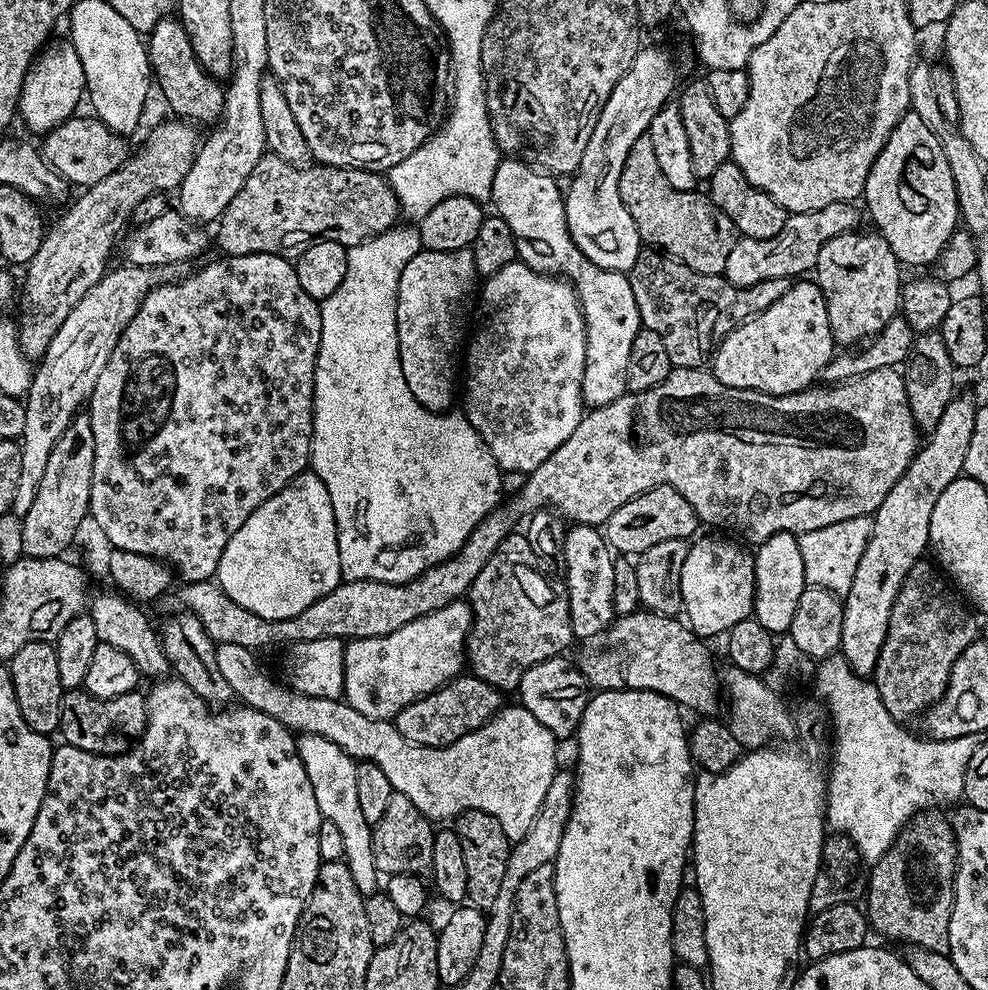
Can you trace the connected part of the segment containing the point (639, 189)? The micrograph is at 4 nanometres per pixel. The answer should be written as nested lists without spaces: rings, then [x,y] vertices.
[[[647,134],[638,138],[631,147],[620,179],[620,193],[623,204],[630,211],[630,216],[634,220],[635,226],[638,227],[643,243],[659,249],[671,256],[673,260],[680,260],[698,274],[724,275],[726,262],[730,258],[730,250],[734,250],[738,239],[734,222],[730,222],[730,218],[726,218],[726,214],[722,214],[722,210],[718,210],[718,206],[714,206],[712,199],[703,191],[674,190],[674,186],[670,186],[670,182],[666,182],[666,176],[662,174],[662,170],[658,170],[658,158],[655,157],[654,148]]]

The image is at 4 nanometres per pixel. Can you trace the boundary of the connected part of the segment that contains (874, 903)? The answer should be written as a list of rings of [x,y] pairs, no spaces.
[[[940,810],[917,812],[900,837],[892,843],[881,860],[871,865],[872,877],[866,880],[866,915],[871,931],[888,940],[901,940],[901,945],[947,953],[950,946],[950,914],[956,889],[956,832],[951,819]]]

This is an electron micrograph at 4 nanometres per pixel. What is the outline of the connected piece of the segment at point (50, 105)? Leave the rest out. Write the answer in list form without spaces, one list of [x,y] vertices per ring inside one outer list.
[[[70,41],[63,42],[60,48],[43,51],[32,63],[23,82],[18,114],[27,128],[38,136],[45,135],[64,120],[71,119],[77,111],[80,98],[83,99],[86,92],[85,74],[78,53]]]

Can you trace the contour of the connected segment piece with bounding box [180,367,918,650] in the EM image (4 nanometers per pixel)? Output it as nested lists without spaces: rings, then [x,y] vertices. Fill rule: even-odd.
[[[890,367],[872,370],[870,373],[853,376],[850,380],[824,387],[826,388],[813,387],[811,390],[805,391],[803,396],[799,392],[791,392],[789,396],[771,396],[758,390],[726,386],[722,382],[718,382],[718,378],[713,376],[711,371],[704,368],[673,368],[670,375],[661,384],[650,390],[628,392],[618,397],[614,402],[603,404],[601,408],[592,408],[585,411],[584,417],[578,422],[578,426],[574,426],[574,434],[570,434],[570,438],[566,438],[566,442],[562,442],[562,446],[558,446],[558,450],[554,450],[554,454],[550,454],[550,458],[546,458],[546,462],[542,462],[542,466],[538,466],[533,472],[527,473],[525,480],[528,481],[521,486],[520,493],[509,504],[504,502],[493,508],[492,513],[485,517],[484,521],[473,530],[470,538],[461,543],[460,550],[455,556],[442,561],[441,564],[434,565],[433,568],[428,568],[423,576],[418,576],[406,584],[391,584],[390,582],[378,582],[377,580],[344,580],[337,588],[330,590],[330,594],[318,598],[318,602],[314,602],[314,606],[306,606],[306,610],[302,610],[302,614],[285,620],[267,620],[258,614],[254,614],[254,610],[246,610],[246,606],[238,606],[238,602],[234,602],[234,598],[230,598],[221,590],[220,585],[212,580],[193,580],[185,583],[183,585],[185,588],[180,592],[180,600],[184,603],[181,605],[187,611],[195,614],[202,622],[208,637],[216,644],[246,646],[253,650],[268,648],[271,644],[291,646],[308,639],[338,638],[347,642],[394,634],[394,630],[402,630],[402,626],[406,626],[406,622],[414,622],[418,618],[430,615],[442,606],[453,604],[455,600],[461,599],[472,587],[474,578],[478,578],[478,570],[482,570],[482,566],[486,566],[490,554],[494,554],[496,547],[517,527],[516,519],[519,516],[527,518],[533,512],[551,506],[561,517],[567,518],[569,521],[577,524],[603,526],[608,523],[609,518],[614,514],[614,510],[618,510],[618,506],[630,502],[636,496],[641,496],[643,492],[649,492],[657,484],[668,484],[674,490],[678,490],[678,494],[682,494],[682,498],[686,498],[686,502],[690,502],[690,506],[694,506],[697,521],[701,525],[713,524],[716,528],[733,528],[741,536],[741,538],[739,537],[741,541],[756,540],[755,542],[763,542],[779,532],[799,534],[810,530],[822,530],[822,526],[830,526],[834,522],[846,522],[850,518],[872,516],[878,510],[878,506],[882,506],[886,494],[890,494],[894,482],[898,482],[898,478],[902,478],[902,474],[907,470],[908,464],[918,451],[918,439],[916,440],[918,429],[914,418],[910,414],[903,375],[895,367]]]

